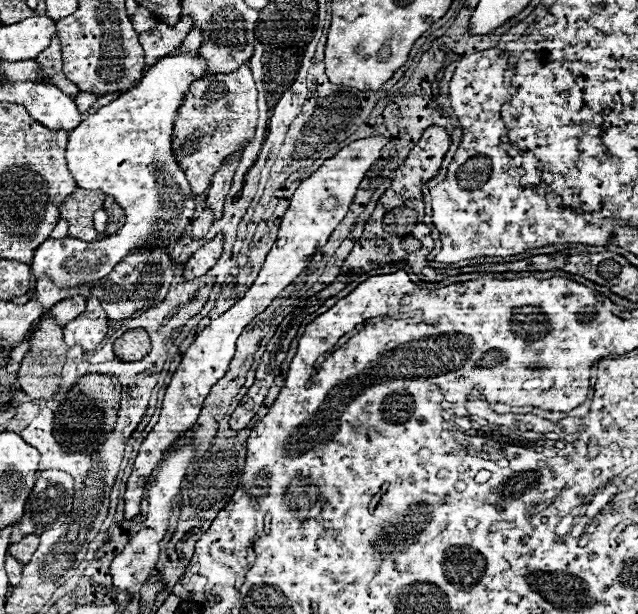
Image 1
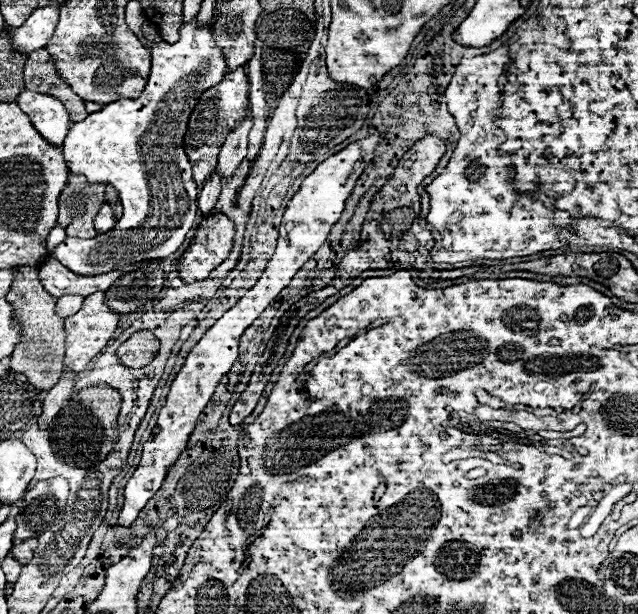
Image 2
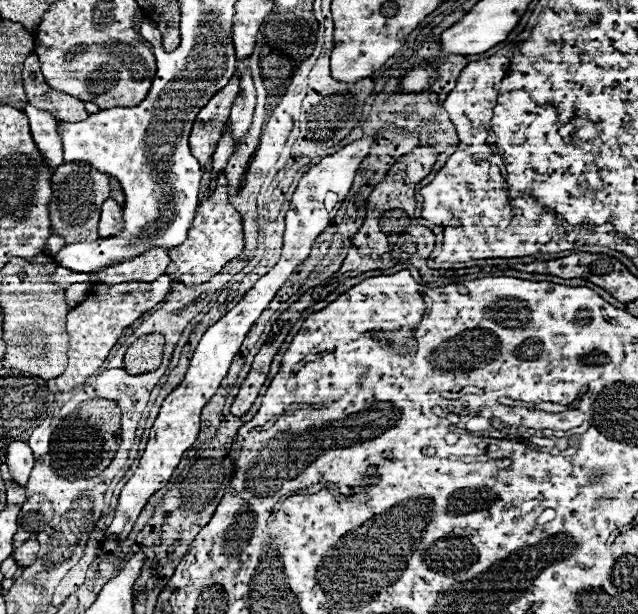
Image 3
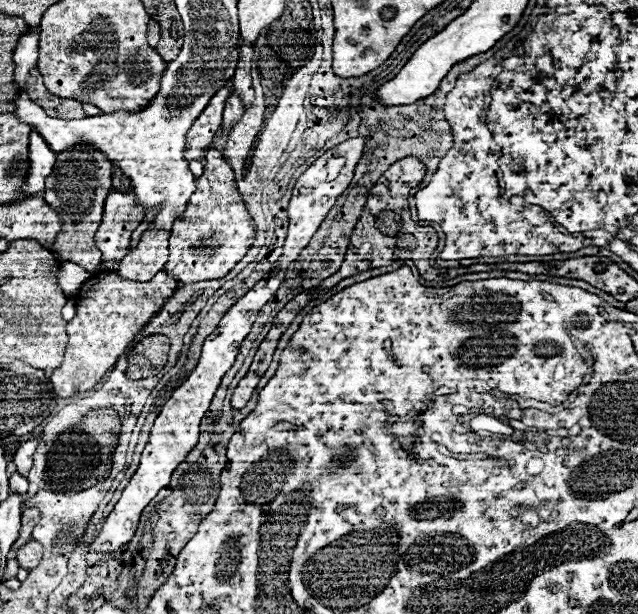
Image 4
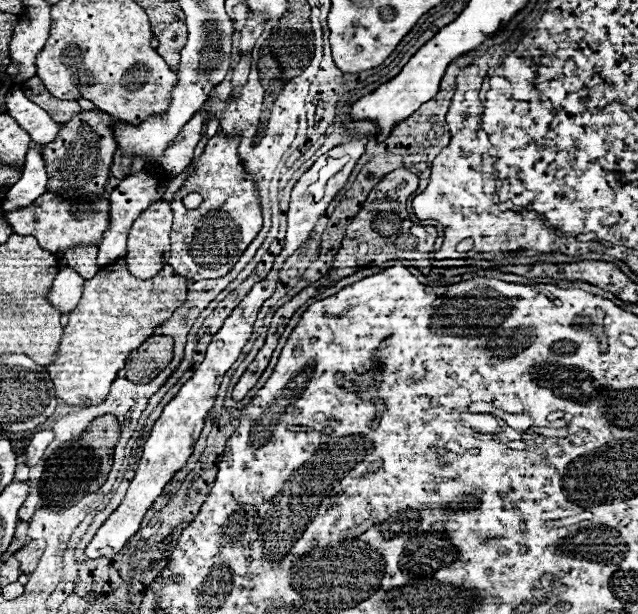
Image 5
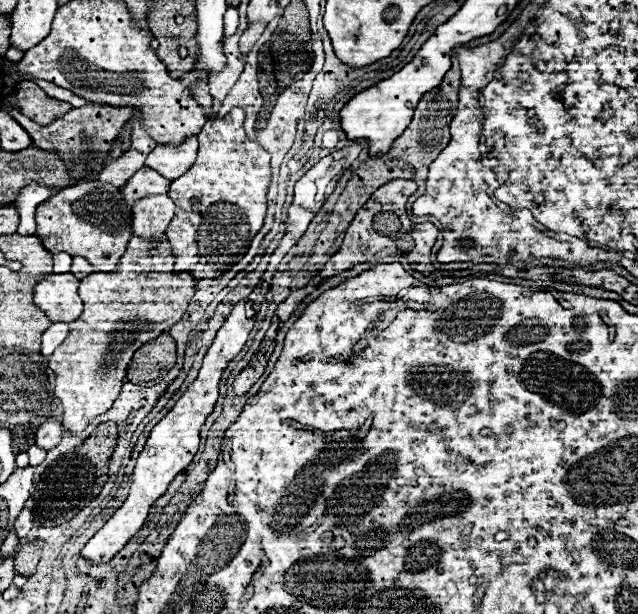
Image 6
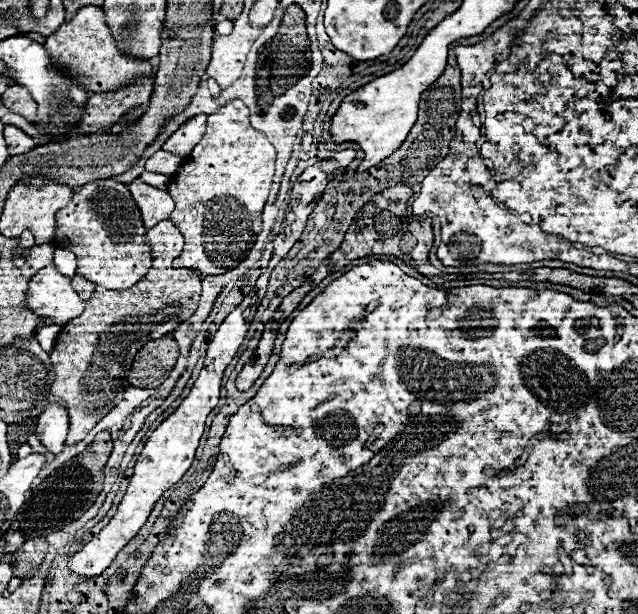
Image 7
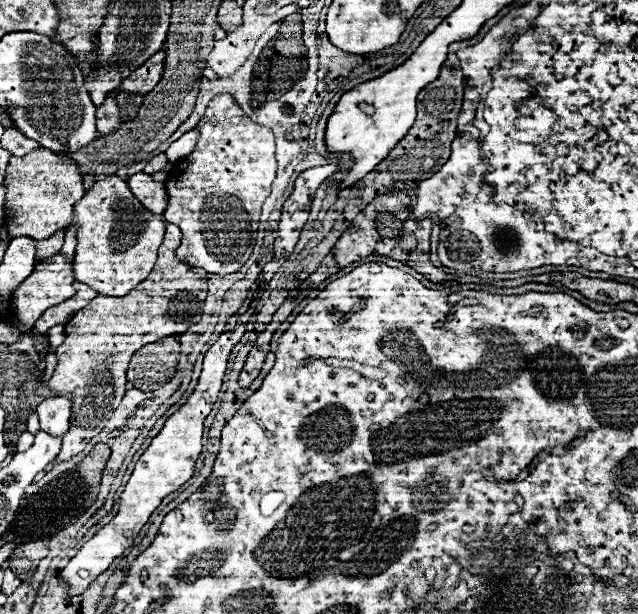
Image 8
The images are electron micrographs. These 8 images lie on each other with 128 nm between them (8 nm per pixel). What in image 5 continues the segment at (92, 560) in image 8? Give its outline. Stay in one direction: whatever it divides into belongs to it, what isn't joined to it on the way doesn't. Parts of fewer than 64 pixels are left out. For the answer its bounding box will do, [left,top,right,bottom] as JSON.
[86,268,278,558]

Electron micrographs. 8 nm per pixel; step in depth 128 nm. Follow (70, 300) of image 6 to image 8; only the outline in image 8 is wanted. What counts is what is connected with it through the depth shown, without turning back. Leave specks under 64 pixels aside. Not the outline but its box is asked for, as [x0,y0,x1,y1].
[12,254,76,332]

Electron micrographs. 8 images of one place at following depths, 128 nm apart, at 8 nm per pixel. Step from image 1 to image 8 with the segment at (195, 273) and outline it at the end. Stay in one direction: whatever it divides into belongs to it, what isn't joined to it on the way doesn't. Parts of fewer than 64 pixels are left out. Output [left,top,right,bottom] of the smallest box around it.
[164,94,276,276]

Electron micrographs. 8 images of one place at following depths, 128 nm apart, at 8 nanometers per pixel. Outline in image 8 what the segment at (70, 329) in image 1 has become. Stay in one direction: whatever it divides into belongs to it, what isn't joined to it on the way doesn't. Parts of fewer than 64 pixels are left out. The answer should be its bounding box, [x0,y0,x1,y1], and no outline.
[48,224,210,462]

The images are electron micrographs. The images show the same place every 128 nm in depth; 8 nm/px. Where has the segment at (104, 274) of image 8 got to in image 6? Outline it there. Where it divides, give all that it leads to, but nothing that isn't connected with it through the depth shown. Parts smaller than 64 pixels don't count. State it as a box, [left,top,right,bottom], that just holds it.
[36,180,132,272]

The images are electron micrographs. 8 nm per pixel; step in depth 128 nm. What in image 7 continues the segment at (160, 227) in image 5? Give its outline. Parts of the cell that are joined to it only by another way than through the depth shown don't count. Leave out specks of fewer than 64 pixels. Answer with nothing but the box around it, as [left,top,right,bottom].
[128,178,174,228]

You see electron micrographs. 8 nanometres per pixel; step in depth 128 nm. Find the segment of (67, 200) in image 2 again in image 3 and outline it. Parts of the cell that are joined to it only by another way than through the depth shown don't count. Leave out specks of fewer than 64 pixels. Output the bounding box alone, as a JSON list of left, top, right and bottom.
[50,162,110,242]

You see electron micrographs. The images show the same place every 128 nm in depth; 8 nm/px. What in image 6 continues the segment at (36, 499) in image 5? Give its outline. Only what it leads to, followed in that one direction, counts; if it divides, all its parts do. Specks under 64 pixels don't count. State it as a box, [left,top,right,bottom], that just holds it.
[14,508,34,538]

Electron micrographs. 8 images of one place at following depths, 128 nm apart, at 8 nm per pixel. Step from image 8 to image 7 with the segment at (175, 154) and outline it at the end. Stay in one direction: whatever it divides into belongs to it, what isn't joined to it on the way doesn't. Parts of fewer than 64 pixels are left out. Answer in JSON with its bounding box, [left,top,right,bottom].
[162,114,206,156]

